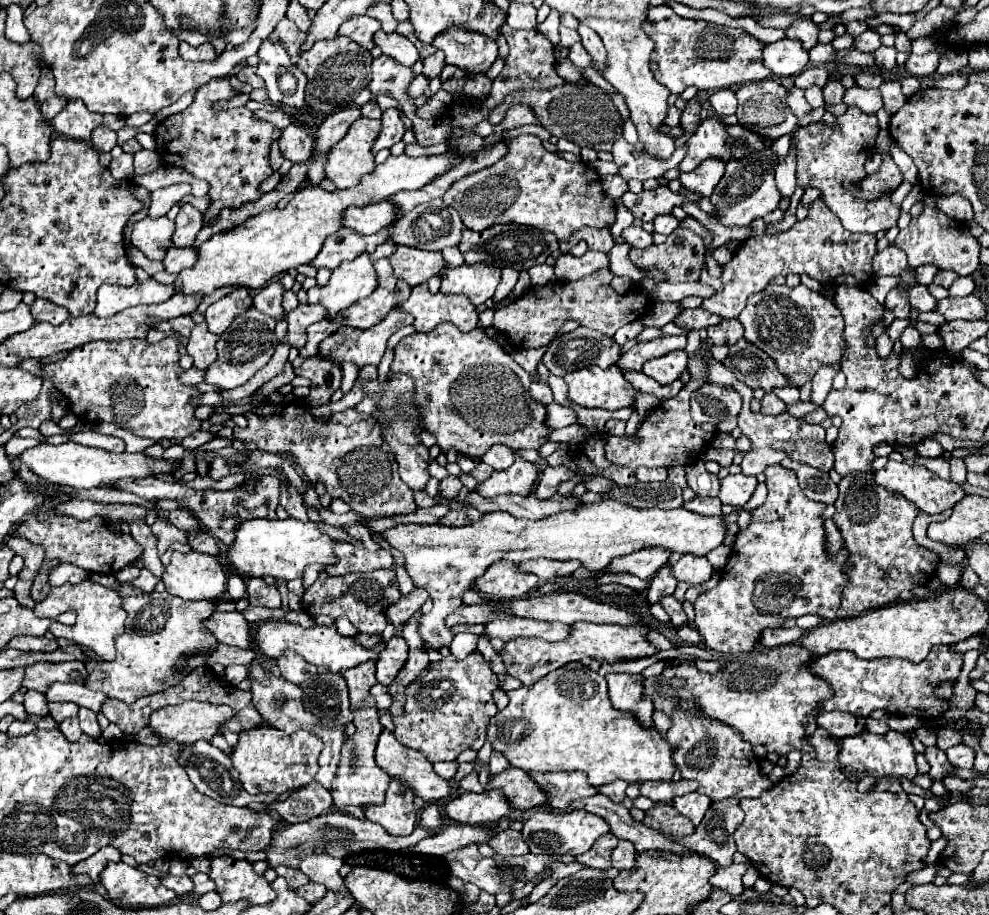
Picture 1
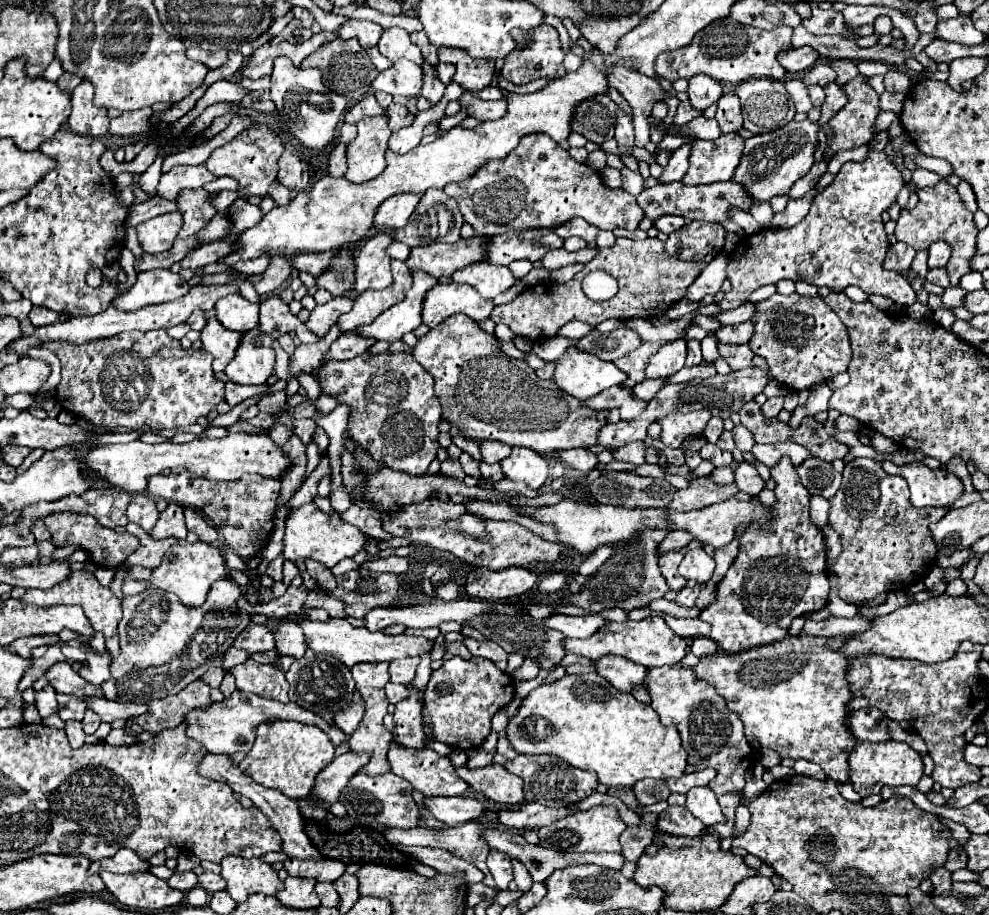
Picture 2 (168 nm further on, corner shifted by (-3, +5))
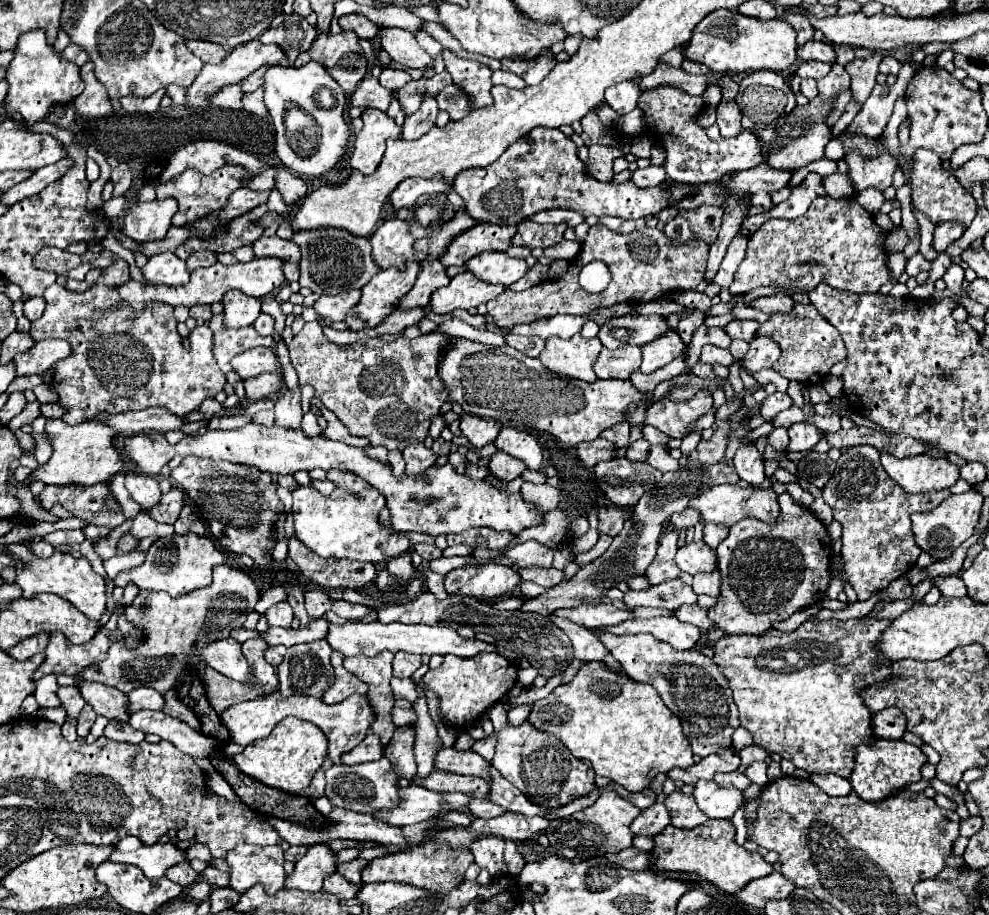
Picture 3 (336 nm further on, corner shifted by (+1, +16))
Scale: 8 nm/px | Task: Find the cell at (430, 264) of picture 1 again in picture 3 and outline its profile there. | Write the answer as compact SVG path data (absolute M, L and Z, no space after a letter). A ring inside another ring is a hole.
M476 224L468 228L468 232L462 232L448 244L448 252L440 256L440 262L444 266L462 266L466 260L480 252L488 250L500 250L504 252L510 246L510 240L516 232L516 226L500 226L500 224Z

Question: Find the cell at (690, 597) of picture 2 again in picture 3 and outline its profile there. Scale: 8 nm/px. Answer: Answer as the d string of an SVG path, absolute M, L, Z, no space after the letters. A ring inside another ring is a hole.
M676 578L676 580L670 580L668 584L650 586L648 590L640 590L640 592L630 590L624 594L624 602L628 606L658 606L658 608L676 610L682 604L694 604L696 594L688 584Z

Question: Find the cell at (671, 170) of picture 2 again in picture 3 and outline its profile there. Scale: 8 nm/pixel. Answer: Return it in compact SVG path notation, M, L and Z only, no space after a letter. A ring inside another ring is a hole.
M648 166L648 168L638 168L636 172L632 172L632 182L638 188L648 188L648 186L656 186L662 184L666 180L664 176L664 166Z

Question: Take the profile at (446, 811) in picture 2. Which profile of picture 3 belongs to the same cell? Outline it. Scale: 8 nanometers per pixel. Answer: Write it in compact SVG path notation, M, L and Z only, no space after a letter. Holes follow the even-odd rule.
M410 784L400 788L400 804L394 810L382 810L374 816L392 826L408 826L434 818L442 812L444 796L440 792L432 792L424 786Z

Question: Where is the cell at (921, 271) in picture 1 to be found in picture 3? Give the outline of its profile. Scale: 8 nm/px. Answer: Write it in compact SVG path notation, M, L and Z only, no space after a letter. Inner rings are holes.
M944 222L940 226L936 226L934 230L934 240L932 240L932 248L936 252L944 252L952 242L956 242L964 232L962 224L954 224L954 222Z

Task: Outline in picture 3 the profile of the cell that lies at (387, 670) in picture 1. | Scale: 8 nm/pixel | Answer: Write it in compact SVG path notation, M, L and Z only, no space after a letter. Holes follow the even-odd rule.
M398 652L394 656L394 676L398 676L398 678L410 678L420 668L420 664L422 664L422 656Z

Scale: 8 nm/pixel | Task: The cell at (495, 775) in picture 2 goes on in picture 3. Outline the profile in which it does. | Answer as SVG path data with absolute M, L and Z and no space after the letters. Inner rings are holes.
M442 748L436 756L436 768L438 770L446 770L446 772L456 772L456 774L472 774L472 776L480 776L484 778L488 784L492 784L490 778L490 762L484 760L480 754L476 752L460 752L454 748Z

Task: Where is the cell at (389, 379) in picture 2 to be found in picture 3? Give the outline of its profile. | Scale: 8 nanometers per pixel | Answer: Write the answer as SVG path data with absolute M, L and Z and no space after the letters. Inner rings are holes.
M308 322L302 332L294 336L288 350L300 384L312 384L316 398L338 416L352 436L368 438L372 446L384 446L388 452L404 452L408 446L422 444L426 440L430 420L440 414L440 406L448 400L448 392L436 372L440 352L448 344L448 338L450 336L446 334L432 332L414 340L398 338L394 342L384 342L380 338L364 338L352 346L338 346L324 336L318 322Z

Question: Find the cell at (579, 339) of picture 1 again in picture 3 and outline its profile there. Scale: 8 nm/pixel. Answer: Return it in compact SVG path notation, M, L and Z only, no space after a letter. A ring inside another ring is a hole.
M626 314L626 316L618 316L612 318L610 324L600 326L598 338L600 342L610 348L616 350L622 344L648 344L654 338L658 338L660 334L664 334L668 330L664 316L658 314L650 314L650 316L642 316L642 314Z

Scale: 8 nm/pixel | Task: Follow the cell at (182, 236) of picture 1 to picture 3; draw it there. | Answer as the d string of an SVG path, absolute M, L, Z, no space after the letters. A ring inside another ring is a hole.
M224 166L224 168L220 168L220 170L216 170L216 172L208 174L208 176L204 176L204 174L196 172L196 170L184 170L180 176L172 178L170 182L158 184L156 186L156 196L158 196L158 200L164 200L168 196L172 196L172 198L178 200L180 208L174 214L172 224L174 226L184 226L184 224L188 224L192 220L198 220L198 218L202 218L202 216L206 216L206 214L222 208L226 204L228 196L236 188L240 188L240 178L244 178L244 176L252 176L252 174L246 172L240 166Z

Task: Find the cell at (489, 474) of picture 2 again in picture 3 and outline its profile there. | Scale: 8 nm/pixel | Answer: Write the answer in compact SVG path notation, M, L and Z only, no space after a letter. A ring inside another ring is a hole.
M494 452L490 456L488 470L490 470L490 474L494 474L500 480L514 480L526 470L526 466L524 466L524 462L512 458L512 456L504 454L504 452Z

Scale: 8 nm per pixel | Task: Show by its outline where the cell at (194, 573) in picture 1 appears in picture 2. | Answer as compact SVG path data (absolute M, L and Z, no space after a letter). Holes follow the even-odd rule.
M178 541L174 543L166 555L162 557L162 563L152 569L152 577L148 581L134 581L132 577L126 577L122 591L124 595L138 595L146 589L164 589L168 593L178 595L182 605L202 605L206 601L206 595L212 587L214 581L224 579L228 575L228 567L224 561L224 555L220 549L208 545L208 543L186 543L186 541Z

